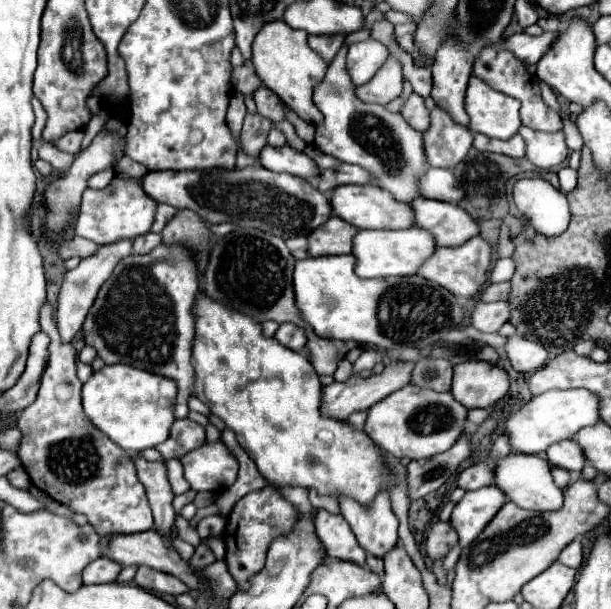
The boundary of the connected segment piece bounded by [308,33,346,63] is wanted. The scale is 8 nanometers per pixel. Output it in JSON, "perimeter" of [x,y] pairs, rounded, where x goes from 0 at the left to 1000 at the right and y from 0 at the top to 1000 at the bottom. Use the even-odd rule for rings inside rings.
{"perimeter":[[[553,54],[553,57],[507,57],[504,61],[504,74],[524,87],[537,103],[543,100],[543,94],[553,87],[553,80],[560,77],[566,57]]]}

